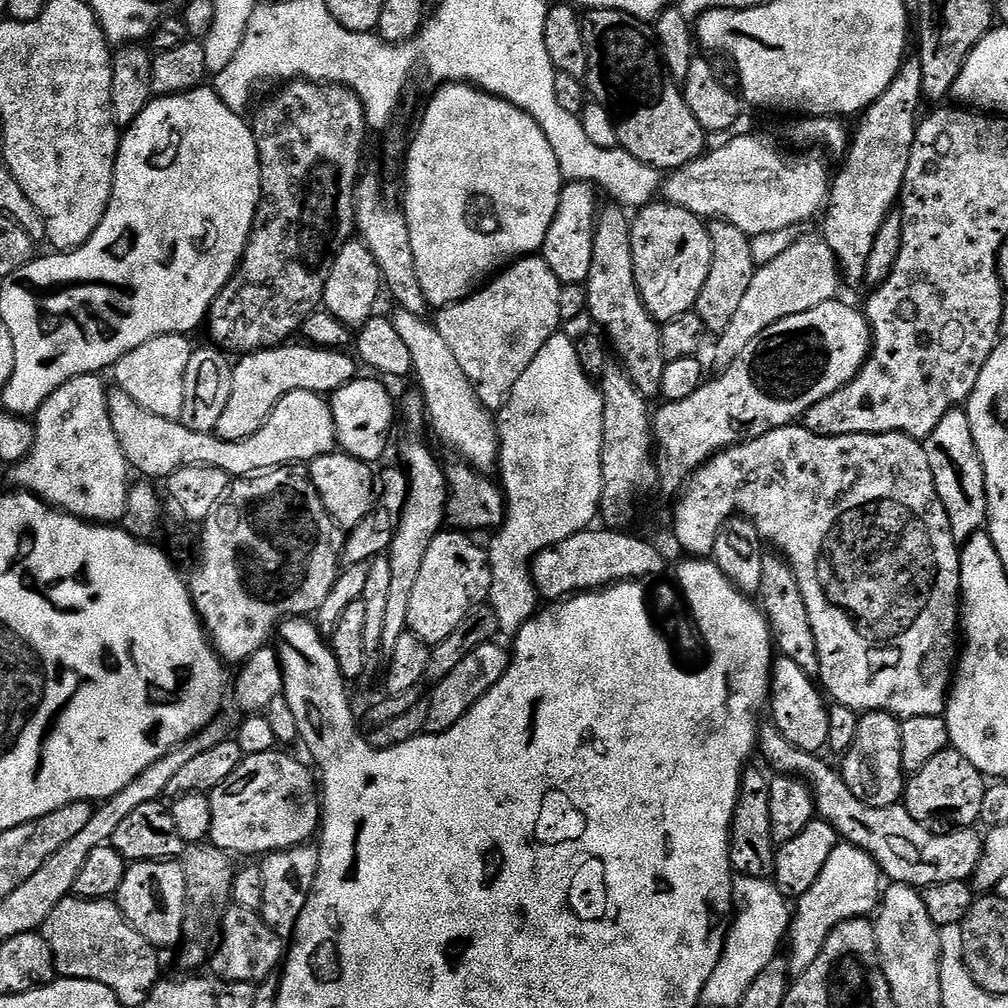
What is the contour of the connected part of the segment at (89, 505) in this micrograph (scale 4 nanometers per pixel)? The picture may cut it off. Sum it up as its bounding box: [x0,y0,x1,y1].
[11,375,130,525]

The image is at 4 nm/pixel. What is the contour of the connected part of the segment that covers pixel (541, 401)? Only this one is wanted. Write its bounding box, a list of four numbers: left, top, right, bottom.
[486,334,604,634]

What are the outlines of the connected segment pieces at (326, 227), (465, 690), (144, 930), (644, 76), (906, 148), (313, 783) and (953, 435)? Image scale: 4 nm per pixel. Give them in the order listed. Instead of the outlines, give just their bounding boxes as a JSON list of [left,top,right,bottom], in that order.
[[206,80,370,354],[426,643,510,736],[115,860,186,950],[583,8,705,170],[822,58,923,286],[210,751,322,858],[924,407,988,546]]

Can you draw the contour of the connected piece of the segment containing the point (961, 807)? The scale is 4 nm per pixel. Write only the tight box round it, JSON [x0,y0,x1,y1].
[902,747,986,829]

